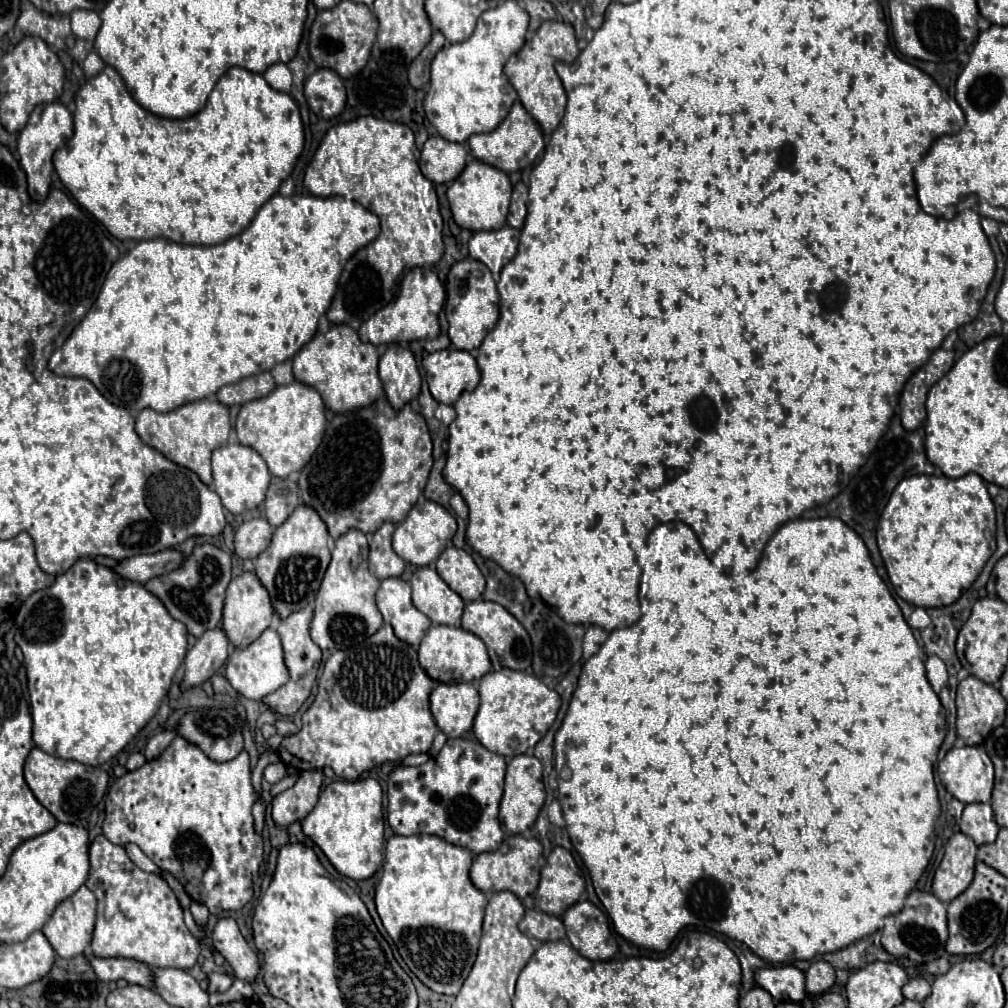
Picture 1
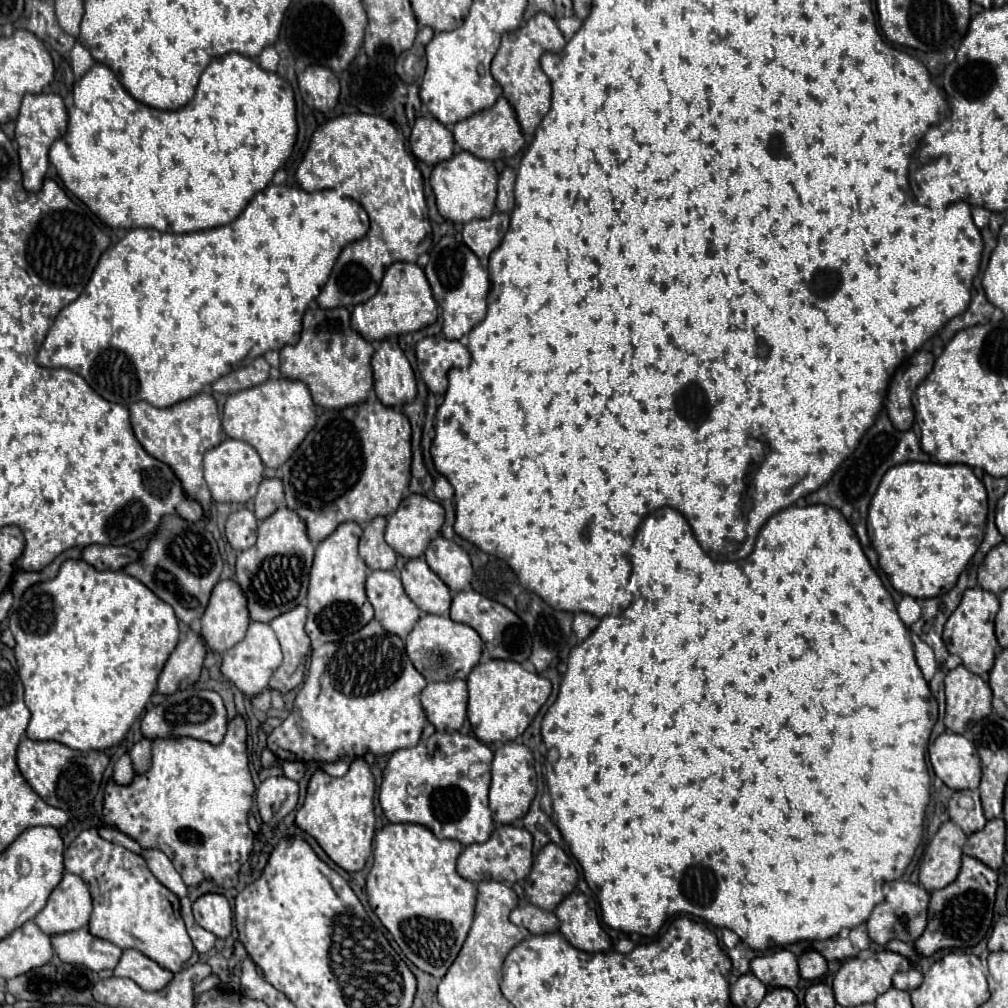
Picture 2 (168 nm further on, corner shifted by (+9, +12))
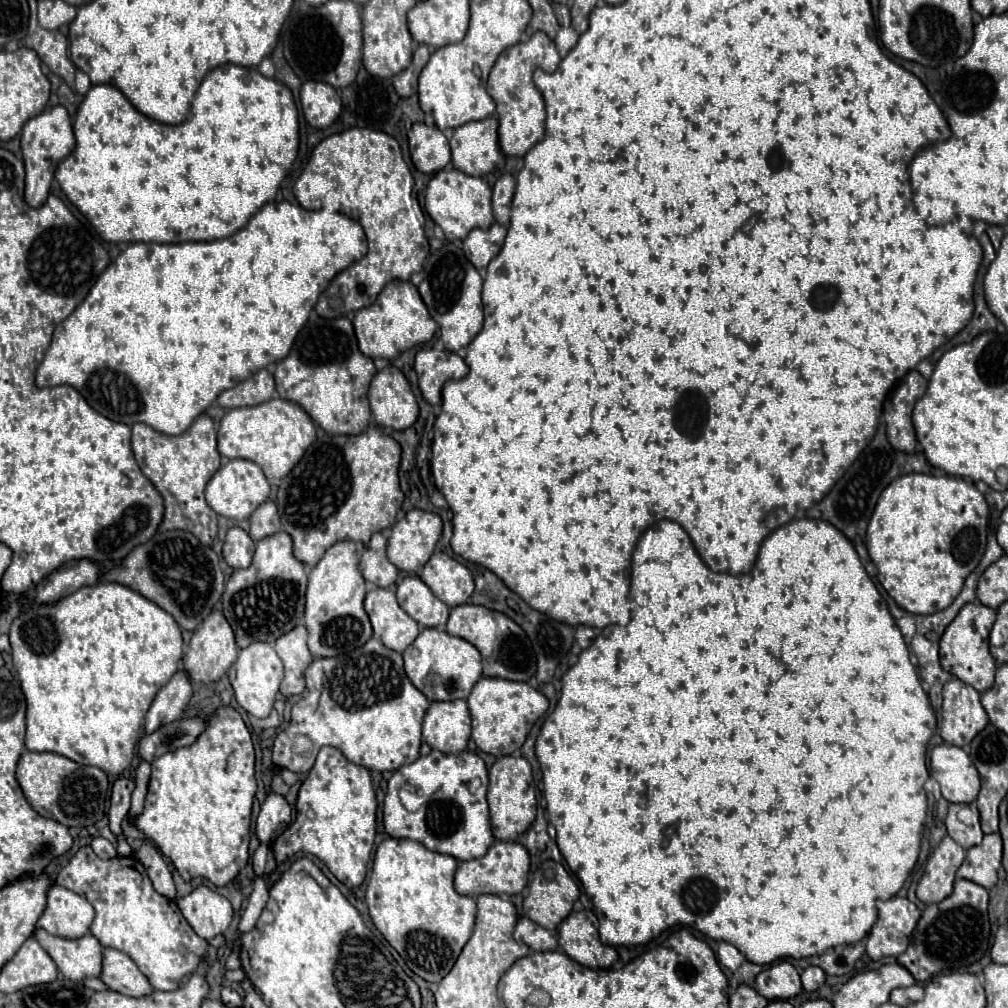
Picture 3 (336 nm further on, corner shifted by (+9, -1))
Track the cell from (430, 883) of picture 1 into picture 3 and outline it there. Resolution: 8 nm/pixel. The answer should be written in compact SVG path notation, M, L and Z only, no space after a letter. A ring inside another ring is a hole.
M385 838L375 850L373 874L367 884L367 906L375 928L401 954L401 958L417 976L433 984L439 984L443 976L447 976L447 972L455 966L455 960L459 958L475 924L475 900L471 896L461 896L455 892L455 870L457 860L453 856L431 852L423 844L413 840Z

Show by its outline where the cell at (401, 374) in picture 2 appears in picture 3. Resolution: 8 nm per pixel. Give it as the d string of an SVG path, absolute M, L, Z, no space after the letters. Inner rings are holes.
M387 366L373 376L369 404L375 422L383 428L409 428L419 414L415 394L403 372L395 366Z

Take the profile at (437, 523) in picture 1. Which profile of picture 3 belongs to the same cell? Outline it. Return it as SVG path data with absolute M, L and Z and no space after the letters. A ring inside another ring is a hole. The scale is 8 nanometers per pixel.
M409 510L405 514L405 518L401 518L395 526L393 526L393 534L387 540L387 558L403 572L415 574L417 570L421 570L425 566L425 562L429 560L429 556L435 550L435 544L441 538L441 530L443 530L443 522L437 514L433 512L425 512L425 510Z

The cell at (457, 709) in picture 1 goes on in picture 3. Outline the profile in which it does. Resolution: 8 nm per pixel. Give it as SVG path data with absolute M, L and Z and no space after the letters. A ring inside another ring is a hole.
M465 700L431 702L423 718L423 740L445 754L467 748L471 736L471 716Z

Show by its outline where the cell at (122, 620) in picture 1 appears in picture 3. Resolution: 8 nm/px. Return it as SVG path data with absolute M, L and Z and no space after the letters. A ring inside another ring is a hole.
M99 582L95 586L83 586L77 592L65 596L63 600L57 600L55 604L39 604L31 606L21 612L19 618L13 620L11 630L9 630L9 640L13 648L13 666L17 670L25 700L27 700L27 736L25 736L25 746L33 752L55 752L61 756L67 756L75 760L77 764L89 764L89 766L99 766L105 772L111 774L121 774L125 768L129 768L131 758L133 758L133 748L139 738L139 730L143 724L143 718L147 714L147 708L151 706L157 690L169 682L169 678L177 672L179 658L183 654L183 638L177 622L169 612L153 604L151 600L143 598L139 592L115 584L115 582Z

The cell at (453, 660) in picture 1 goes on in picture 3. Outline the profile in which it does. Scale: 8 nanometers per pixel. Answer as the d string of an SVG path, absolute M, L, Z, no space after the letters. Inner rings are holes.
M423 628L417 640L403 652L405 672L429 702L467 698L475 682L481 678L481 654L463 638L451 636L441 628Z

